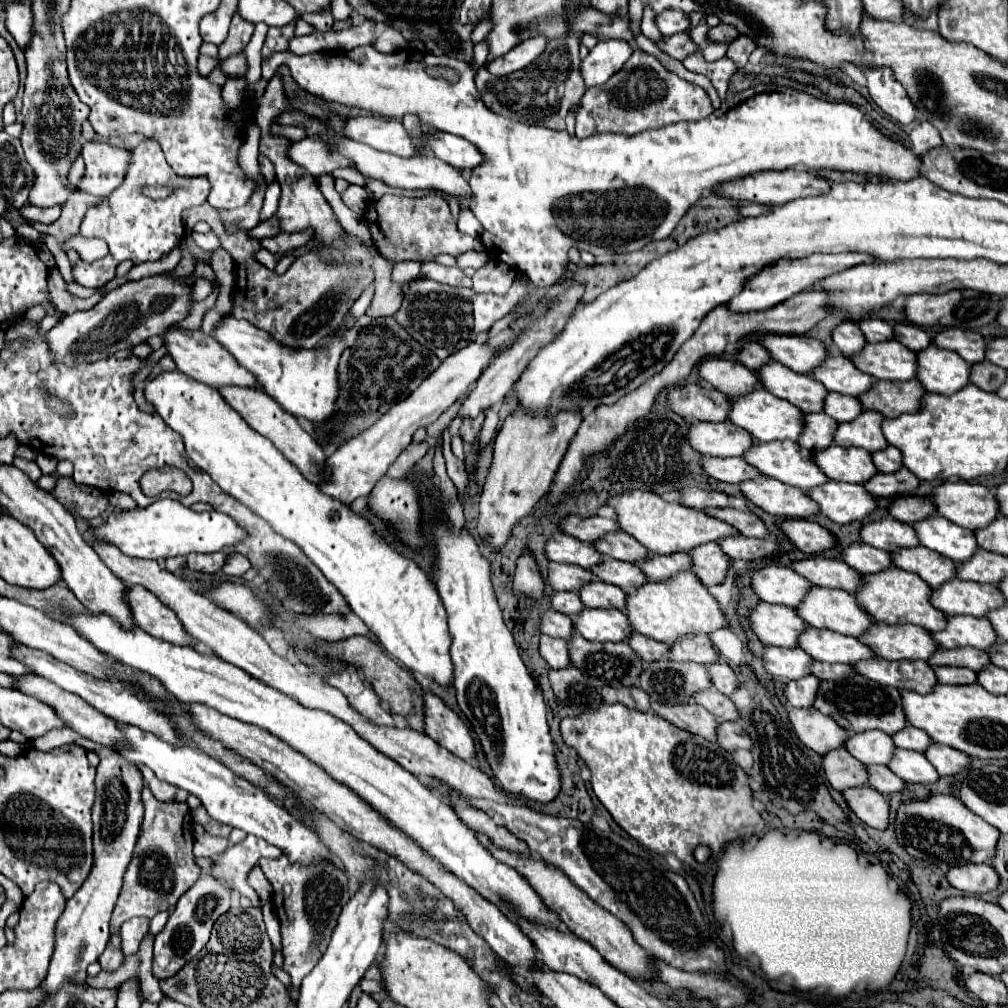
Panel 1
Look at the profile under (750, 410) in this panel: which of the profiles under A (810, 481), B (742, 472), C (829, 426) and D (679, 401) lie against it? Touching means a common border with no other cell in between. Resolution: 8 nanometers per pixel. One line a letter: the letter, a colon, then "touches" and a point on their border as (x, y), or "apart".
A: touches (776, 440)
B: apart
C: touches (803, 428)
D: touches (730, 409)

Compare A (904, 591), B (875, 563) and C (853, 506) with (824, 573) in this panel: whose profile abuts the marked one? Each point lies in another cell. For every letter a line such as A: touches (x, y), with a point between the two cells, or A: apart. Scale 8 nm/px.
A: touches (862, 585)
B: touches (851, 566)
C: apart

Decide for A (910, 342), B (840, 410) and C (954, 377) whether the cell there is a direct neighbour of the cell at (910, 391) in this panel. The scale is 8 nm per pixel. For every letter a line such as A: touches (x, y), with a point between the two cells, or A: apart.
A: apart
B: touches (861, 403)
C: touches (921, 384)

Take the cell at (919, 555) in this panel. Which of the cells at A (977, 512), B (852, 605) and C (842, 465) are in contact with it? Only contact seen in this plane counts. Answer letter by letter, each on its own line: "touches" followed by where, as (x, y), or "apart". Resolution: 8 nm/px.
A: apart
B: apart
C: apart

